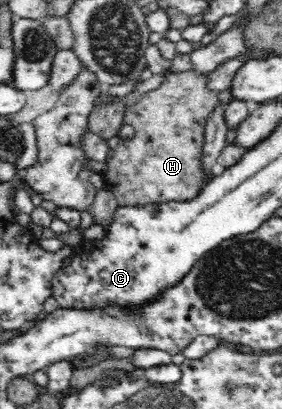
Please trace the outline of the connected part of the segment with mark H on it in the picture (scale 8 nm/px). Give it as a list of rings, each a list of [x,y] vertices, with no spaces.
[[[192,69],[168,74],[162,86],[127,107],[124,124],[135,128],[135,137],[112,150],[102,174],[119,207],[190,201],[203,190],[208,182],[200,168],[205,126],[219,104],[218,92],[210,92],[206,81],[207,76],[198,76]]]

